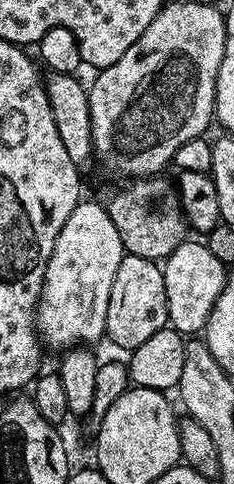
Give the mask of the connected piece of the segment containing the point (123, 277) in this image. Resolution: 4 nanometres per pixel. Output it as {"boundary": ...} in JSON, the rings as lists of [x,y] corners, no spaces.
{"boundary":[[[125,255],[117,275],[113,275],[113,287],[109,291],[106,336],[126,351],[135,350],[157,331],[168,328],[165,279],[162,268],[144,257]]]}

